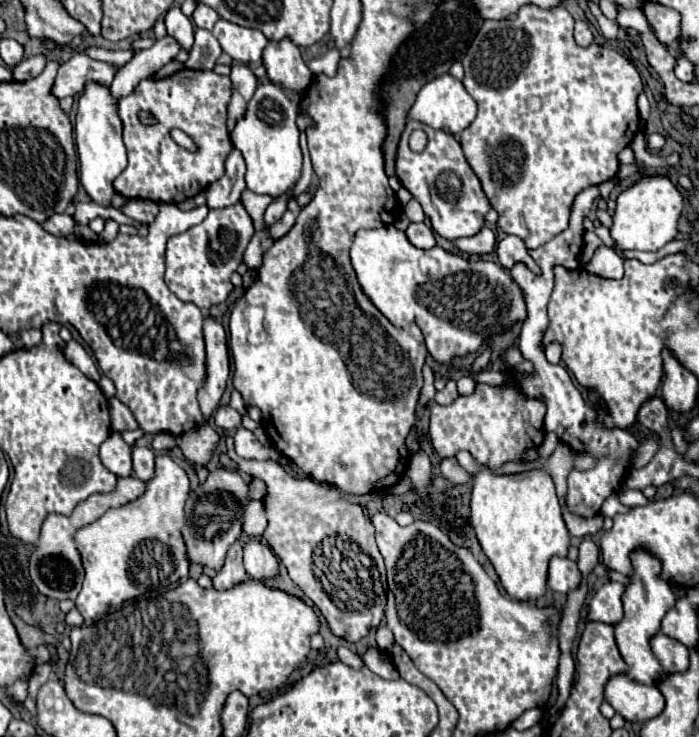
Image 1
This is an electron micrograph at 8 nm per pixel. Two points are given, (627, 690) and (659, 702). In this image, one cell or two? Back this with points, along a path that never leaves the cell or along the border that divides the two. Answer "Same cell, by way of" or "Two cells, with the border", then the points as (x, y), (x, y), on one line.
Same cell, by way of (650, 693)

